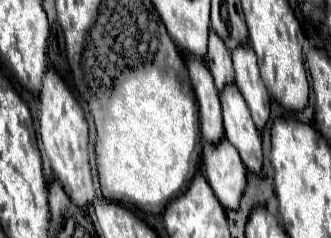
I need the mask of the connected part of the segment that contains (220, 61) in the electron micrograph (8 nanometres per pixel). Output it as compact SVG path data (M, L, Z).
M215 31L209 33L209 51L205 55L205 63L209 65L209 69L211 69L213 77L215 77L215 87L219 91L233 81L231 51L225 47L223 39Z

